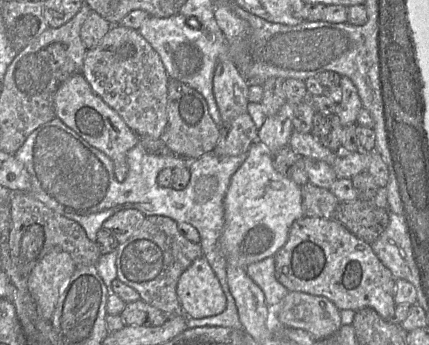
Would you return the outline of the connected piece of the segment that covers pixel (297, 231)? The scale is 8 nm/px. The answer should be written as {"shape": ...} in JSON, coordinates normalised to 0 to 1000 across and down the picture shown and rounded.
{"shape":[[[706,626],[688,638],[671,675],[664,707],[639,739],[641,800],[674,846],[704,846],[753,858],[790,899],[834,901],[865,893],[907,928],[921,899],[921,806],[909,783],[883,754],[865,713],[828,687],[781,635]]]}

